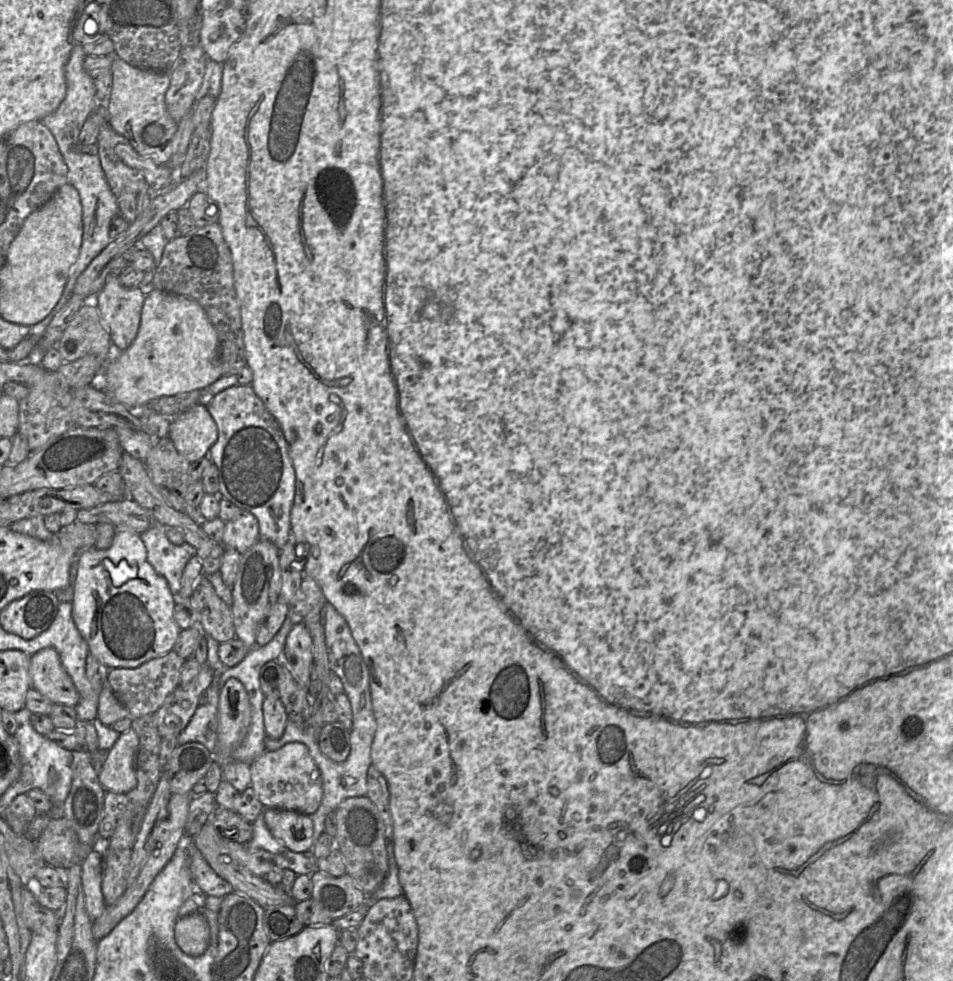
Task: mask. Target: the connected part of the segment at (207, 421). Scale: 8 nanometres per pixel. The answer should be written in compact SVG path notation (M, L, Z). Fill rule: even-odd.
M198 403L172 419L168 436L179 454L194 463L208 455L218 438L218 428L206 406Z

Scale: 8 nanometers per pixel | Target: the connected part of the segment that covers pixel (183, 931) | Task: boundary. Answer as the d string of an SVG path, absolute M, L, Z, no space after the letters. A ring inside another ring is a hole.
M203 912L179 917L174 927L174 938L179 948L191 956L200 956L210 944L210 927Z

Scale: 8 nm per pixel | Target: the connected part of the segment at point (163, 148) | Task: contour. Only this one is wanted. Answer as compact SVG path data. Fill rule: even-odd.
M120 58L114 59L111 72L111 93L106 105L109 125L126 138L140 155L162 165L168 164L173 156L173 141L178 131L178 123L168 113L165 103L171 73L136 68Z

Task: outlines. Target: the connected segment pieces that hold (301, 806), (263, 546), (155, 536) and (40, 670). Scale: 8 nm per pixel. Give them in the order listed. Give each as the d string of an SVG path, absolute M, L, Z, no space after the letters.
M291 742L275 751L264 751L251 765L251 785L264 808L288 809L312 815L321 804L323 779L308 748Z
M258 539L242 554L238 575L232 587L232 616L235 638L250 649L256 646L257 629L268 611L277 602L281 590L280 549L268 540Z
M152 525L140 534L147 550L147 560L155 571L163 576L174 595L181 588L181 579L188 561L195 556L195 548L187 542L182 545L172 544L165 528Z
M43 648L31 657L29 674L31 687L54 704L74 707L78 703L79 693L54 648Z

